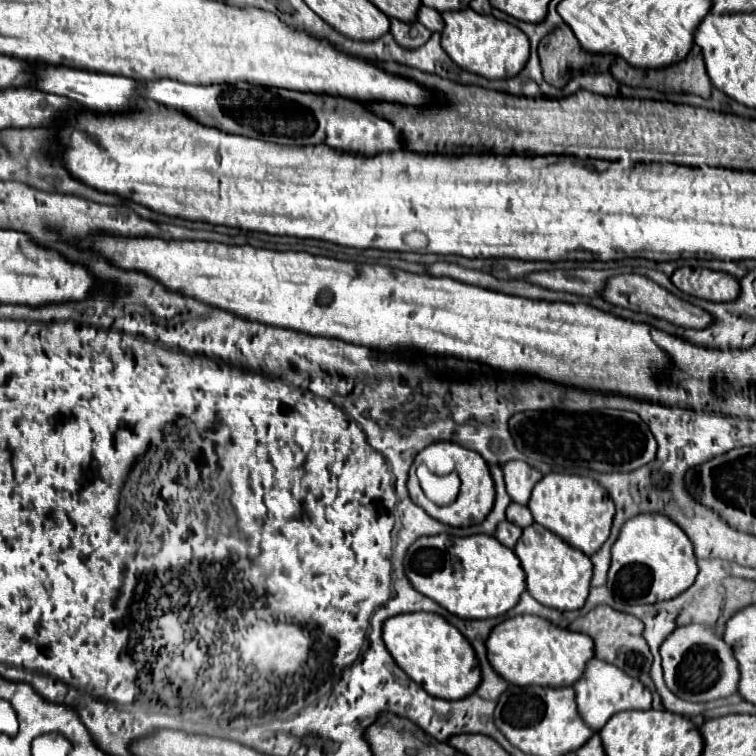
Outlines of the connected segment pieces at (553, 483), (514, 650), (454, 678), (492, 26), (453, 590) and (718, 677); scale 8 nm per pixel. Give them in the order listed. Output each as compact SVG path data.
M551 472L535 484L529 498L529 510L537 524L551 530L553 534L557 534L567 544L571 544L587 556L593 556L609 538L615 514L607 490L603 490L603 486L599 486L593 478L559 472Z
M515 616L497 624L485 646L493 670L515 686L571 686L593 658L593 640L587 634L563 630L539 616Z
M431 612L397 614L383 622L383 642L397 666L427 694L441 700L461 700L475 692L481 670L467 638L443 616Z
M459 10L443 14L445 28L441 32L441 46L449 58L463 70L479 74L489 80L517 76L529 58L527 36L509 22L497 20L495 16L483 16L475 10Z
M421 536L417 538L403 560L405 576L417 592L435 600L439 606L459 618L493 618L511 610L525 590L525 572L515 552L493 536Z
M691 624L675 628L661 644L661 660L663 660L663 678L667 688L683 700L709 702L737 692L739 670L731 654L731 648L705 626Z

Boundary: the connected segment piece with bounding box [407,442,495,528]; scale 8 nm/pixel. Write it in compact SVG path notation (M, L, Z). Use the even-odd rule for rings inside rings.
M433 442L429 444L425 450L421 450L421 454L417 454L411 470L409 470L409 480L407 480L407 488L409 488L409 496L415 504L419 504L431 518L447 524L447 526L455 526L455 528L467 528L467 526L473 526L473 524L479 524L483 522L483 518L487 518L487 514L491 512L493 508L493 500L495 500L495 484L493 484L493 478L489 474L489 466L487 462L473 450L467 450L455 442ZM419 464L425 464L433 474L437 476L445 476L449 472L457 472L459 478L461 478L461 490L459 490L459 496L453 504L447 504L447 506L437 506L435 502L431 502L419 482L417 482L417 476L415 476L415 468Z

